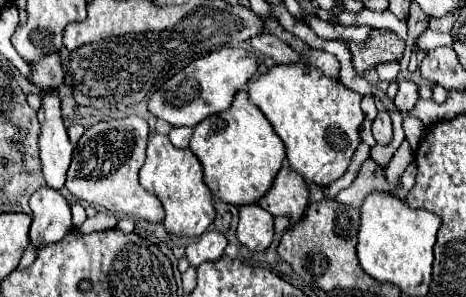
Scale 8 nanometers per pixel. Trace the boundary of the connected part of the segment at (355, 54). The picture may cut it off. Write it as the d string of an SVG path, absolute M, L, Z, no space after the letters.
M372 31L370 39L362 45L348 41L352 51L352 63L356 73L364 73L370 67L386 61L400 61L404 55L404 41L392 31Z

